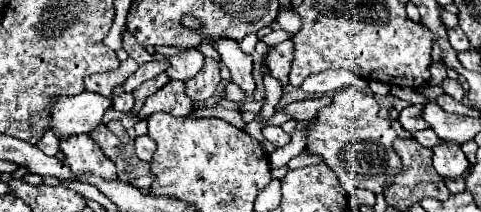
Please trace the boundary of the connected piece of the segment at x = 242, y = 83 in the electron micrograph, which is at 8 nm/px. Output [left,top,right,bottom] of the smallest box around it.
[212,39,256,95]

